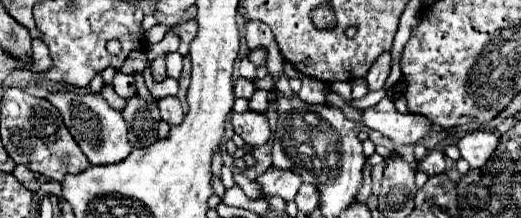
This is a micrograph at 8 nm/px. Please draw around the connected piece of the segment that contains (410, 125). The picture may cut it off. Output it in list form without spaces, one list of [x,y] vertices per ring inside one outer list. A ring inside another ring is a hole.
[[[381,100],[373,108],[363,110],[361,122],[371,130],[379,130],[381,134],[389,136],[395,142],[395,150],[403,144],[415,144],[431,130],[431,124],[425,116],[399,114],[393,106],[393,100]]]

